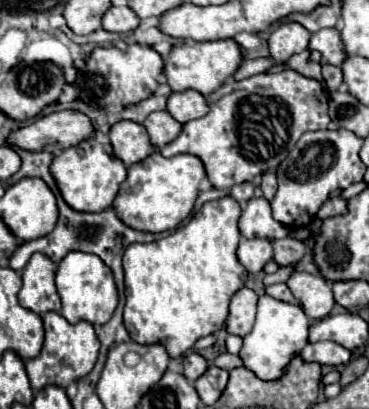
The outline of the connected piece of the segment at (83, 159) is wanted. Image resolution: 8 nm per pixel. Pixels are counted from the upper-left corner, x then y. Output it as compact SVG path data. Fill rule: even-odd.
M84 140L80 146L64 150L50 164L50 174L56 180L56 186L64 202L78 212L102 212L112 206L118 186L126 180L126 166L114 158L110 144L100 144L96 140Z

